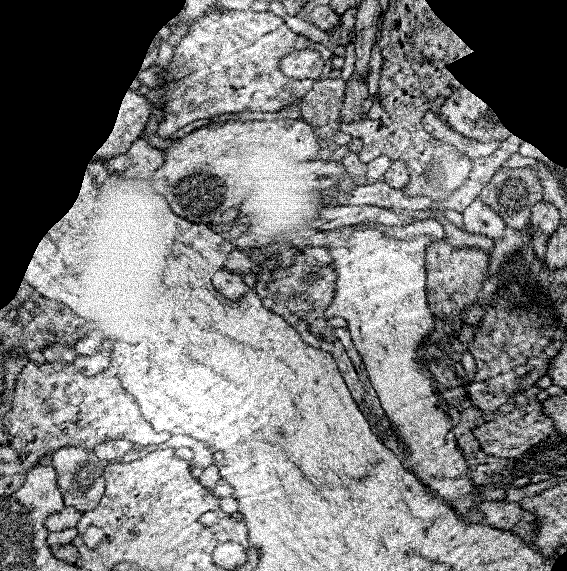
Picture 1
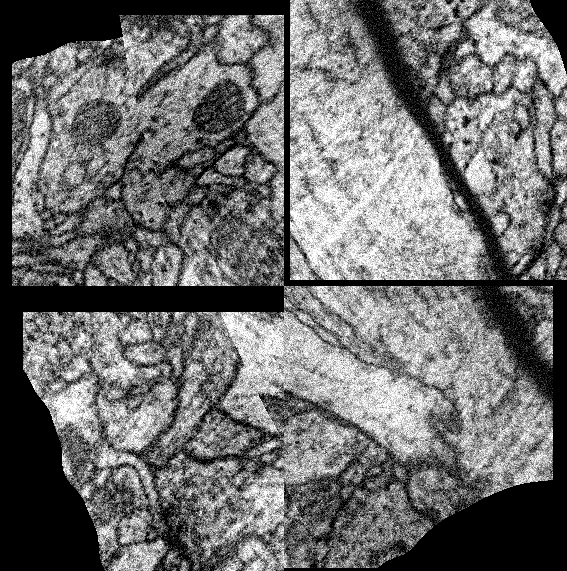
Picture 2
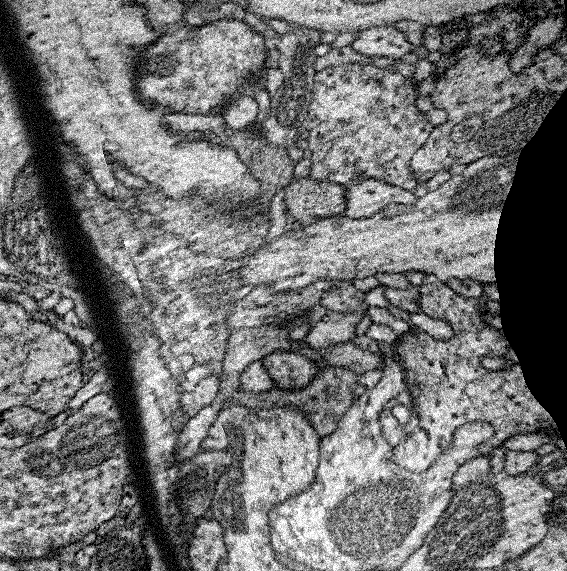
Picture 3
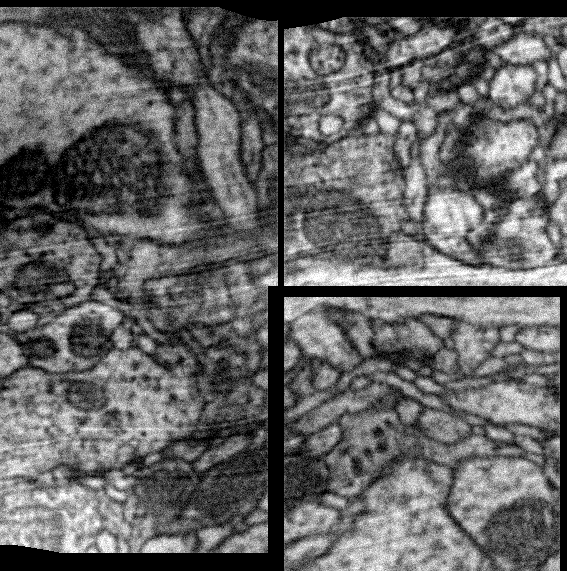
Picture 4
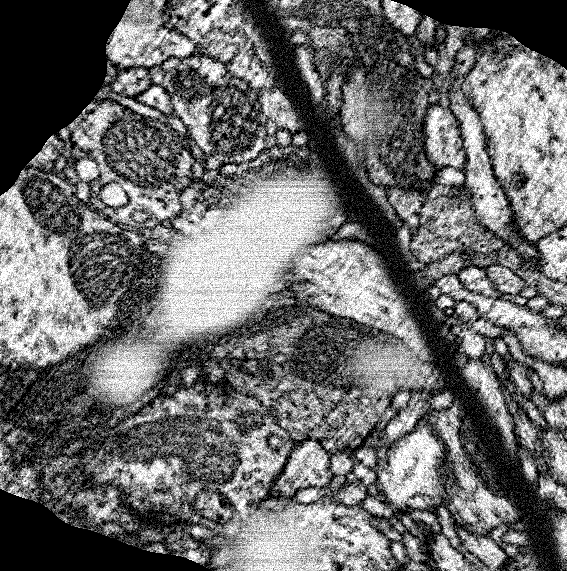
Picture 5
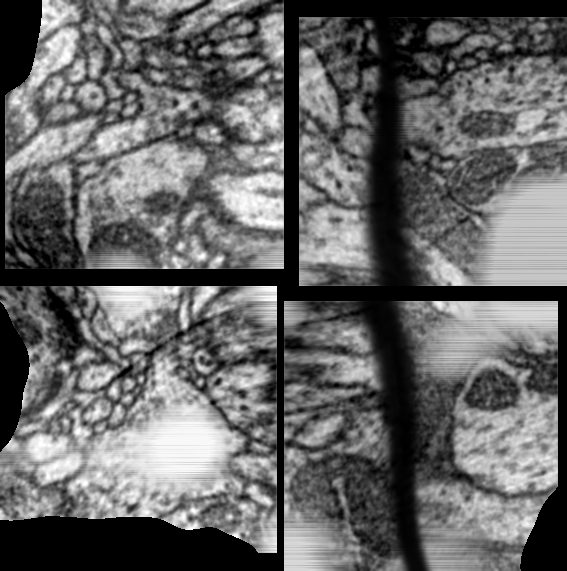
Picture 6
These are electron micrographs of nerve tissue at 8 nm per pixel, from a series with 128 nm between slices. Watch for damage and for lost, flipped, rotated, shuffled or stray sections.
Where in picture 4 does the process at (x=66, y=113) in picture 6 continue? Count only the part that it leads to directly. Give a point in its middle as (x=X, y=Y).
(x=546, y=339)

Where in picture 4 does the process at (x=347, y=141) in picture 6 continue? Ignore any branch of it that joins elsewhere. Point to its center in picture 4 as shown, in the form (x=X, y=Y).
(x=327, y=378)

